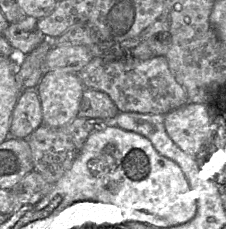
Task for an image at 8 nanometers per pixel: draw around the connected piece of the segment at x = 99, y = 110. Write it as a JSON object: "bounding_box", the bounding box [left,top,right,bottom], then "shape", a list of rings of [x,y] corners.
{"bounding_box":[78,89,122,126],"shape":[[[85,89],[78,116],[86,119],[102,120],[106,126],[117,123],[122,112],[106,94],[100,91]]]}

